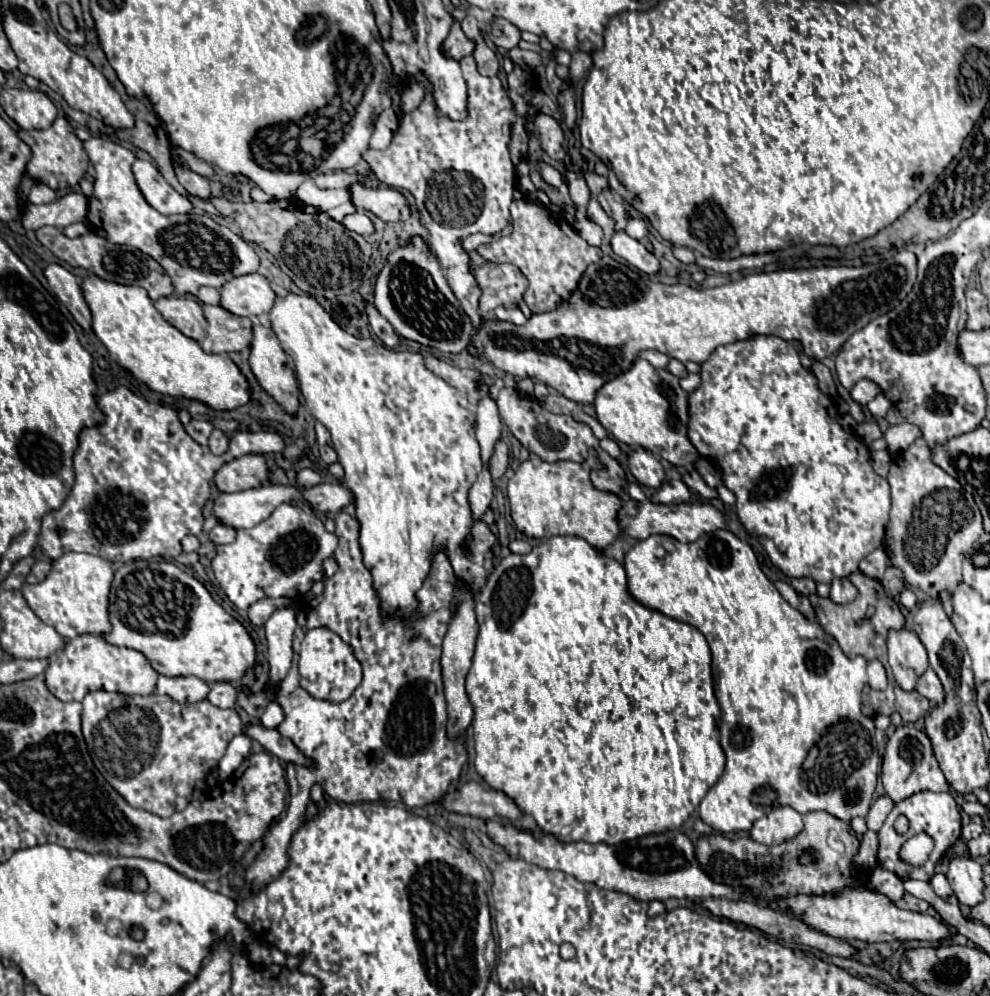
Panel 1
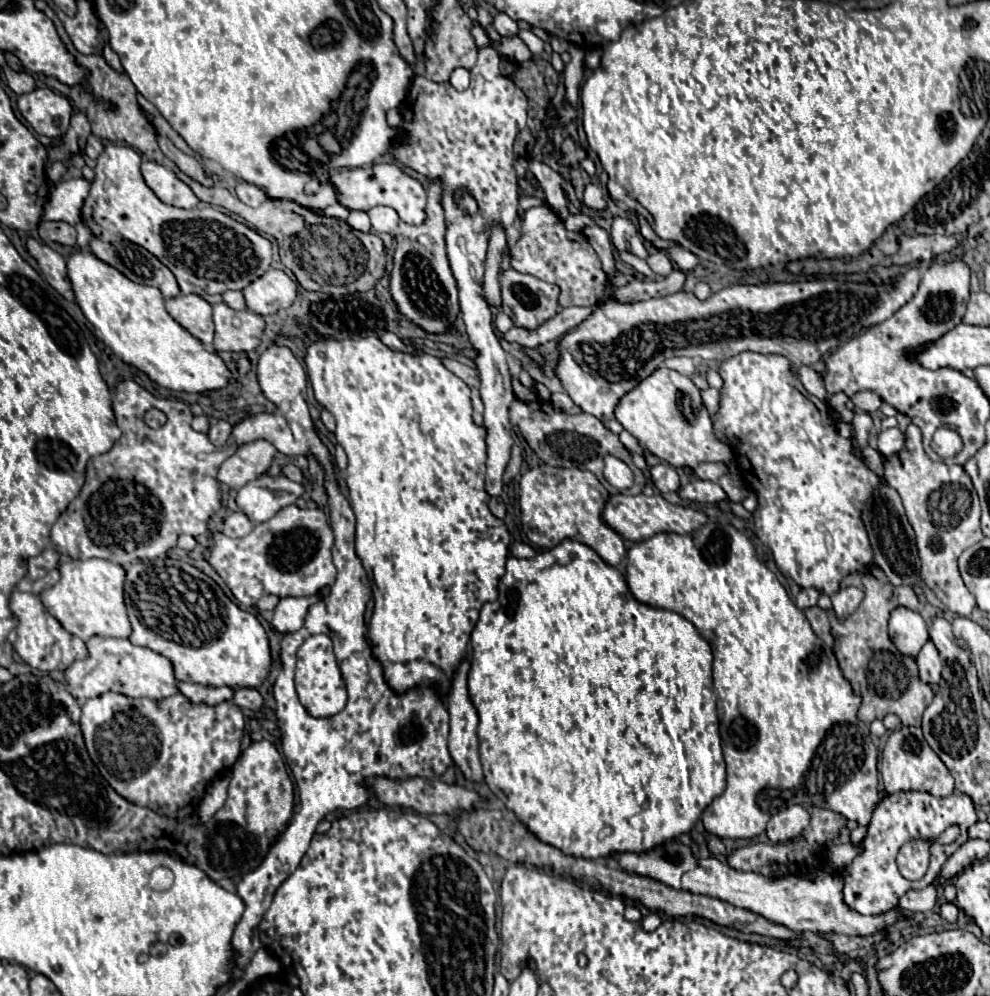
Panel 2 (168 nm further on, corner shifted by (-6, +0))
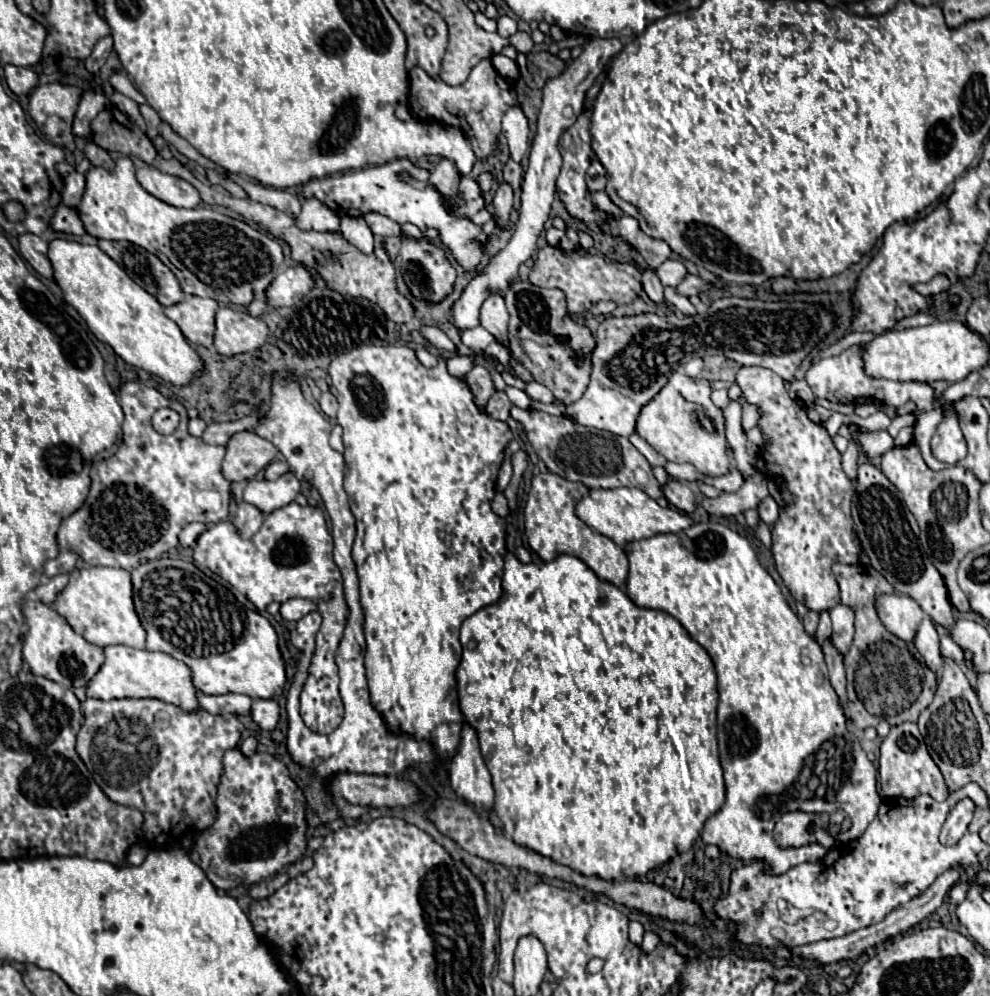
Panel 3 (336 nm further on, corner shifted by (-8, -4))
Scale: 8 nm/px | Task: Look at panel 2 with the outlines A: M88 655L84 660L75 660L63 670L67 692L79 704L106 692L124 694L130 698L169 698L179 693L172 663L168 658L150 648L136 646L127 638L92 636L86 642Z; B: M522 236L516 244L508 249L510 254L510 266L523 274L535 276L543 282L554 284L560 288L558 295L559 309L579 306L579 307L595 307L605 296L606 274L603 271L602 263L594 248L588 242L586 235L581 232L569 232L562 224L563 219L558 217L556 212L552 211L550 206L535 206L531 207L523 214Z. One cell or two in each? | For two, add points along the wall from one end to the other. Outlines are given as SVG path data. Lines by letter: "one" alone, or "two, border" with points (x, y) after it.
A: one
B: one

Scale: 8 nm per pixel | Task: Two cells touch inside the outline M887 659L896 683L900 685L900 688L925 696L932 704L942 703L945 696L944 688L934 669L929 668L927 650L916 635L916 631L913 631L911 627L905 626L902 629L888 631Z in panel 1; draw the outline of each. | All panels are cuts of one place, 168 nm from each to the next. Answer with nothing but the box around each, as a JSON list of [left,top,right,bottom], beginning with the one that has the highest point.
[[887,626,929,693],[915,668,945,704]]

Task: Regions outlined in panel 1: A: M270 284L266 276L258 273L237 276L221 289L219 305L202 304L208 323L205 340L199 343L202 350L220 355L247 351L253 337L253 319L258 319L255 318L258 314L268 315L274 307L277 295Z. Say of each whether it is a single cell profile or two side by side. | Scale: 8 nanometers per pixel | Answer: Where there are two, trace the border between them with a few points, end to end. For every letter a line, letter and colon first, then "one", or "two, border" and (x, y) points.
A: two, border (219, 305), (237, 315), (253, 318)

